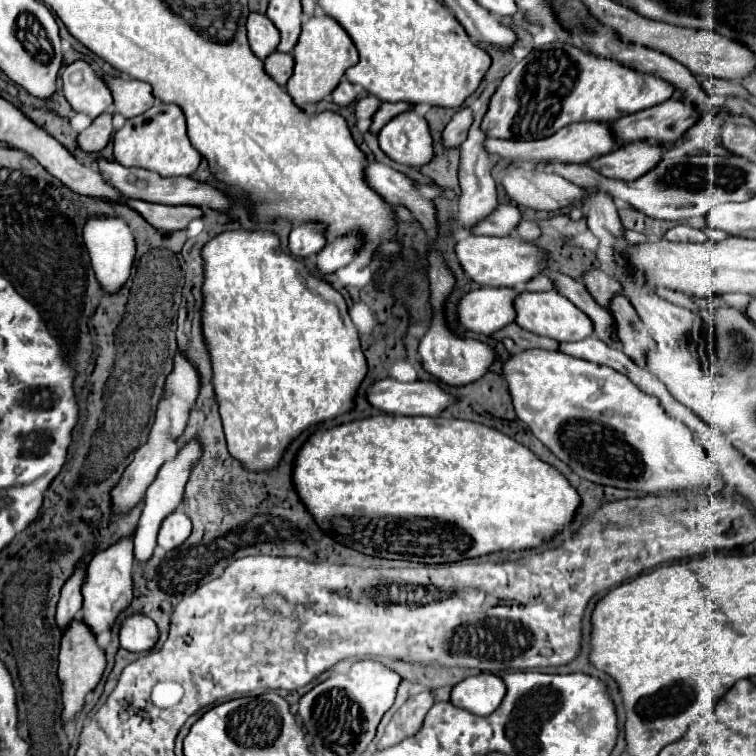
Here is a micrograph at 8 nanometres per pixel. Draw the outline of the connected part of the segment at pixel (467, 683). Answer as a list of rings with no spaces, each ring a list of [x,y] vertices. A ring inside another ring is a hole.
[[[478,674],[462,680],[452,688],[450,702],[462,710],[468,710],[478,716],[492,714],[504,700],[506,686],[504,680],[496,674]]]

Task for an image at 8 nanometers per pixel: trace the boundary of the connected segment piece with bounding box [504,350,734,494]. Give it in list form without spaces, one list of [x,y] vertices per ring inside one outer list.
[[[526,350],[512,356],[504,364],[504,374],[518,418],[526,422],[532,434],[580,478],[642,494],[666,494],[680,490],[712,490],[716,494],[726,494],[726,490],[728,494],[734,492],[724,486],[718,464],[706,454],[696,434],[684,422],[672,418],[656,396],[642,392],[624,374],[564,352],[548,350]]]

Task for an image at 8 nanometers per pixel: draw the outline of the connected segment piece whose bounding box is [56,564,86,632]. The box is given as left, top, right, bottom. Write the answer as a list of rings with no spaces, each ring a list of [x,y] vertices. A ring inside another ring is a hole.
[[[78,564],[78,570],[62,586],[62,594],[60,594],[58,608],[56,608],[56,624],[60,632],[64,632],[66,624],[70,624],[70,620],[76,620],[80,614],[80,608],[82,608],[80,586],[82,586],[84,574],[86,574],[86,564]]]

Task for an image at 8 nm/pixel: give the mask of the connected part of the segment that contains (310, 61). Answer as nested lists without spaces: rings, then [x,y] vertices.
[[[316,14],[308,22],[302,24],[300,40],[292,50],[292,58],[296,62],[294,74],[286,84],[288,94],[294,98],[294,102],[302,108],[306,102],[320,102],[326,94],[330,94],[344,72],[358,62],[358,50],[348,36],[348,32],[328,14]]]

